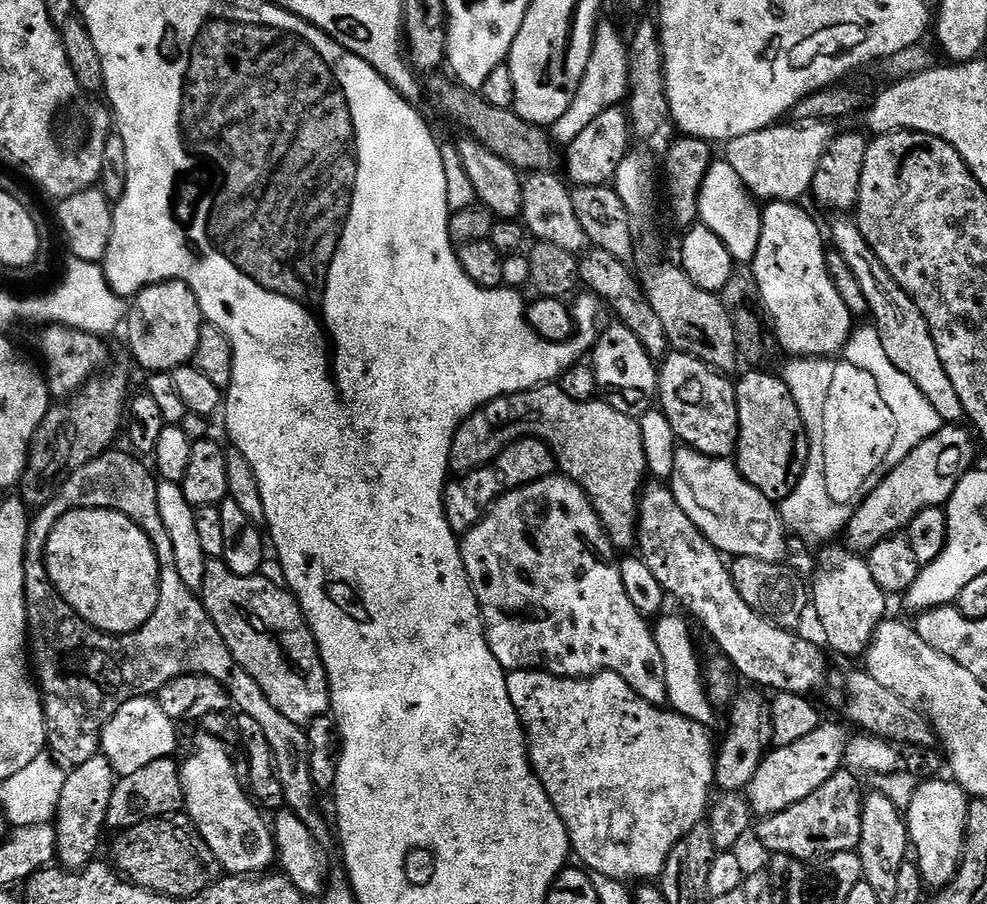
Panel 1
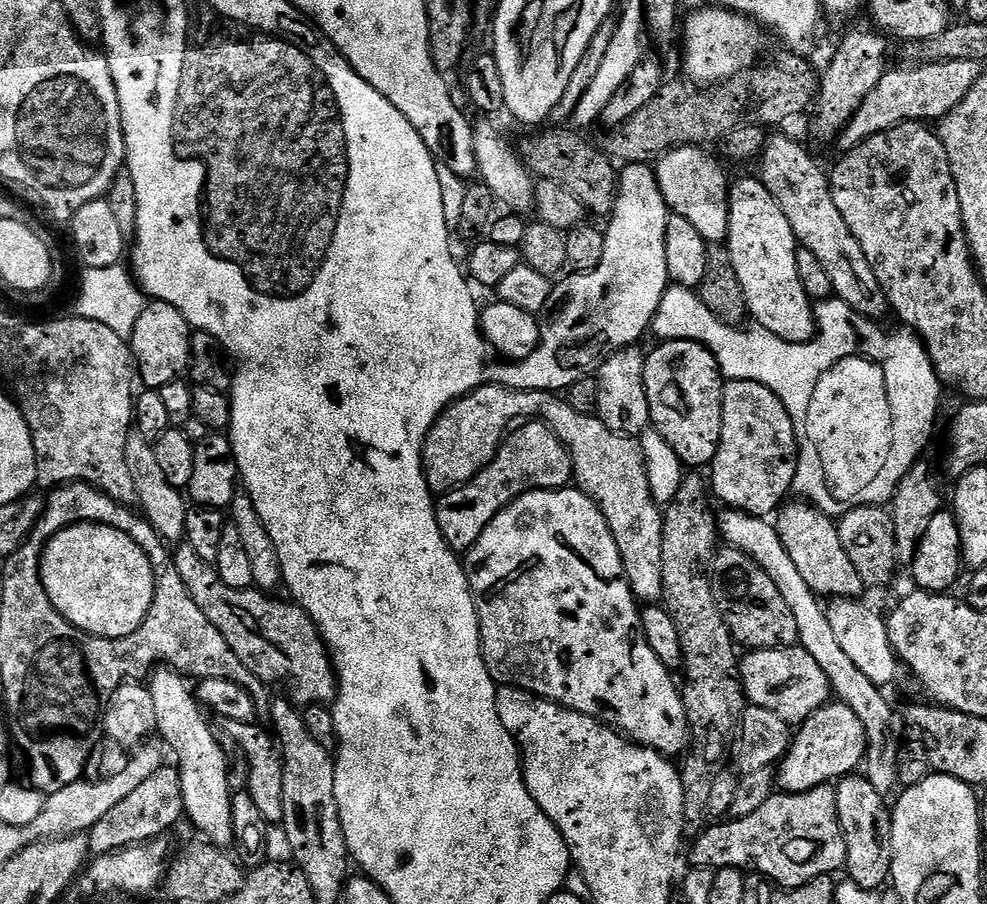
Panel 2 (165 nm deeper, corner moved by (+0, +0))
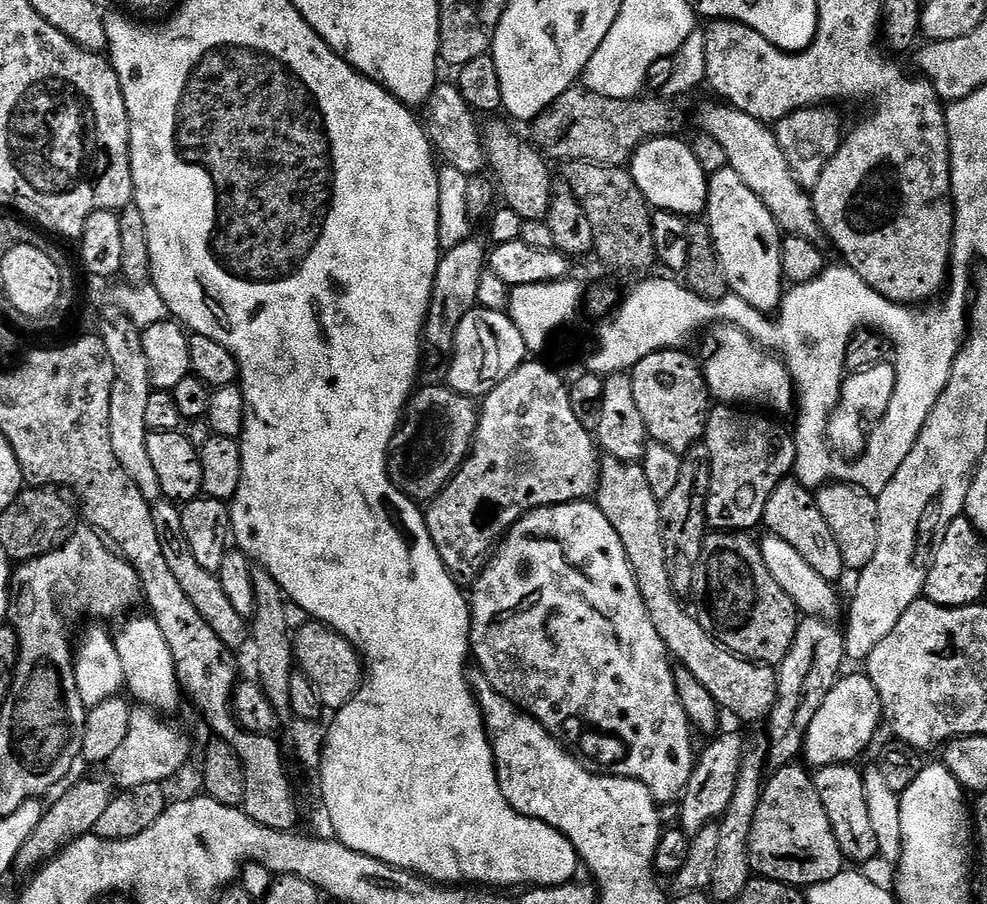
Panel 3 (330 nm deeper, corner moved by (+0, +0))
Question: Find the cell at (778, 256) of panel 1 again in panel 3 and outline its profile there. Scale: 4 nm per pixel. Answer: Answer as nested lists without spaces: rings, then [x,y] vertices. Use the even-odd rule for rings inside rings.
[[[723,168],[717,172],[711,173],[708,181],[708,207],[706,209],[706,223],[709,232],[712,234],[712,242],[716,246],[716,253],[718,254],[718,262],[722,266],[722,274],[728,283],[728,291],[734,297],[737,296],[737,301],[740,304],[748,304],[751,308],[759,308],[761,310],[779,309],[780,301],[784,299],[786,291],[786,281],[784,278],[784,271],[782,270],[782,246],[780,245],[782,239],[782,229],[776,223],[775,218],[770,214],[770,210],[766,210],[766,206],[762,202],[762,198],[758,198],[758,194],[754,194],[754,190],[750,190],[750,186],[746,186],[746,182],[742,182],[742,178],[738,178],[738,174],[733,168]]]

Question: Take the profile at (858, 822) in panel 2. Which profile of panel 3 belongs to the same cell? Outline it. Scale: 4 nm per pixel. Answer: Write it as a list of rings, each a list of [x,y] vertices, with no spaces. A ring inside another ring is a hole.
[[[831,764],[825,768],[815,769],[814,779],[818,794],[822,798],[822,806],[826,806],[826,818],[830,818],[834,838],[838,838],[838,846],[845,861],[875,861],[878,856],[878,841],[866,807],[863,771],[859,767],[856,769],[852,764]]]

